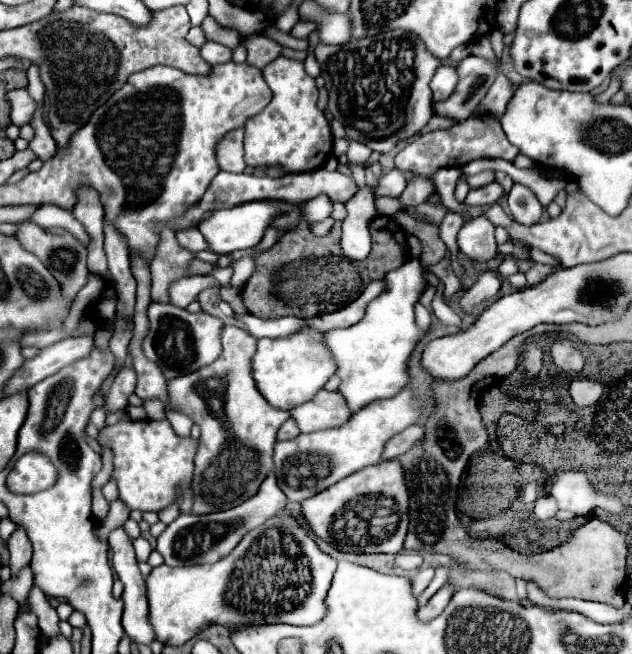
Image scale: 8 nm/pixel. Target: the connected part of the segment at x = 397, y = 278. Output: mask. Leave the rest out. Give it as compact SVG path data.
M408 259L402 267L398 267L396 271L390 271L386 277L386 291L376 297L374 301L370 301L366 315L360 323L346 327L346 329L334 329L326 333L326 343L338 363L338 377L342 379L340 383L340 393L346 397L348 407L356 413L360 407L376 401L376 399L386 399L386 397L394 397L396 393L400 393L408 383L408 361L416 349L416 345L430 335L432 329L420 329L416 325L416 317L414 317L414 305L420 301L422 293L424 293L424 277L422 277L422 265L418 259Z

